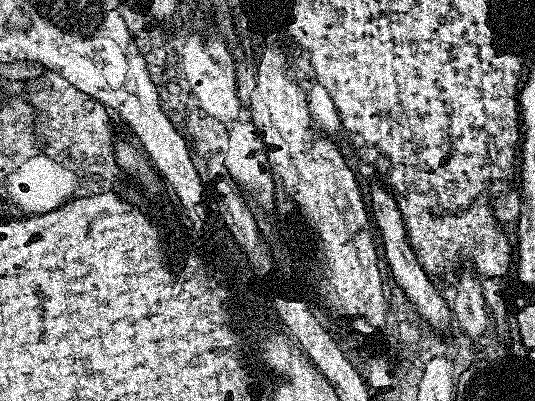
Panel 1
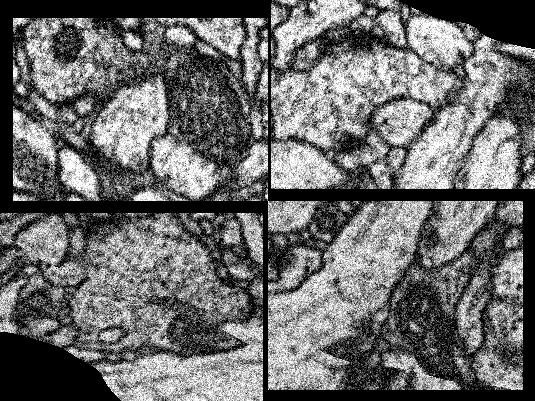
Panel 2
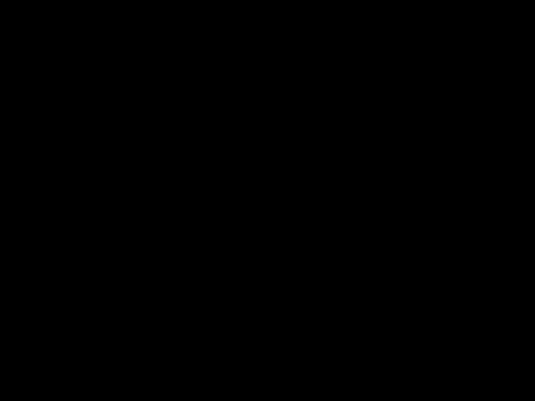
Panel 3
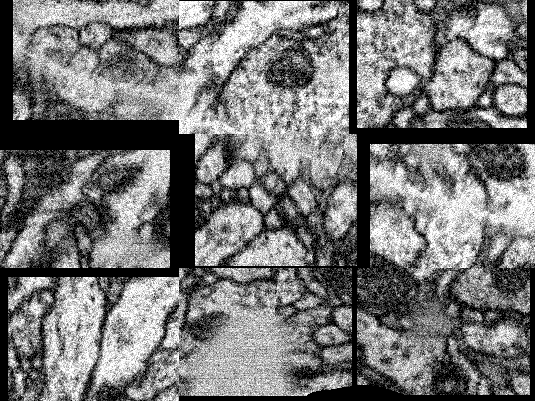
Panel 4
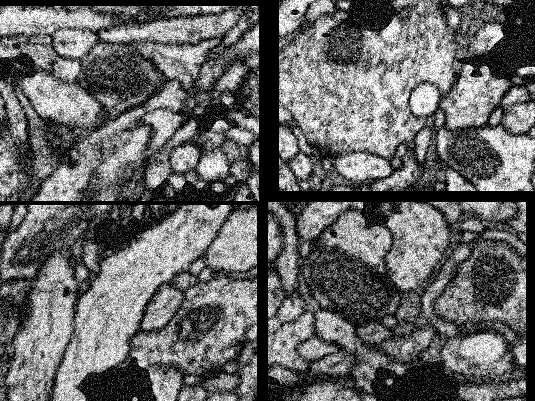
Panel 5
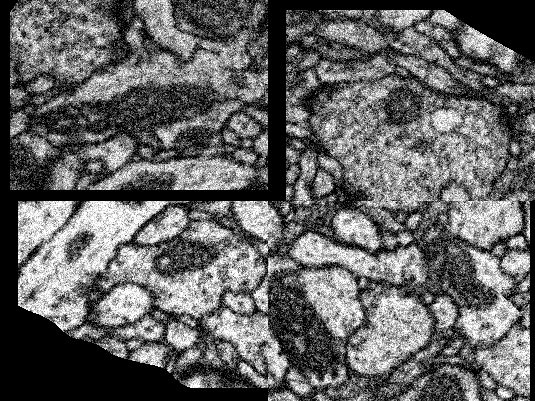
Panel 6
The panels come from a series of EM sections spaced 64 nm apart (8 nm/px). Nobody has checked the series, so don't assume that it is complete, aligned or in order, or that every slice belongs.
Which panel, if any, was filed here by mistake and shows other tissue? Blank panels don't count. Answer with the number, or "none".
1

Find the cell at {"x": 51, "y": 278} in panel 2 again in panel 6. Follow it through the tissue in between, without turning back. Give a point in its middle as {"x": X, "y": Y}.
{"x": 493, "y": 214}

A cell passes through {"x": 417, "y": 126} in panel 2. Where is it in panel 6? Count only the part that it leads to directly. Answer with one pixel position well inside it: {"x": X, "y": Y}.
{"x": 169, "y": 223}

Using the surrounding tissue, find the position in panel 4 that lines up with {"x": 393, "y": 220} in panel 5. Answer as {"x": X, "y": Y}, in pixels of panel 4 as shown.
{"x": 432, "y": 222}

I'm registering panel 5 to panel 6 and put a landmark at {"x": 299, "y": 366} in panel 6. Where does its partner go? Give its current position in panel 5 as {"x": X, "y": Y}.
{"x": 358, "y": 316}

